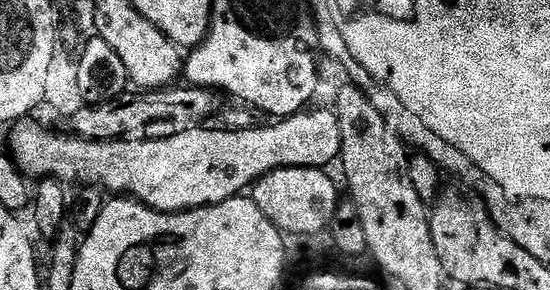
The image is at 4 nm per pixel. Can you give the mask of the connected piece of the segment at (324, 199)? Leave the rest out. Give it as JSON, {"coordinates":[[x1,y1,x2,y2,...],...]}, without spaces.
{"coordinates":[[284,167,260,178,253,185,250,196,278,230,314,234,331,225,340,201,336,184,327,174,321,167]]}

